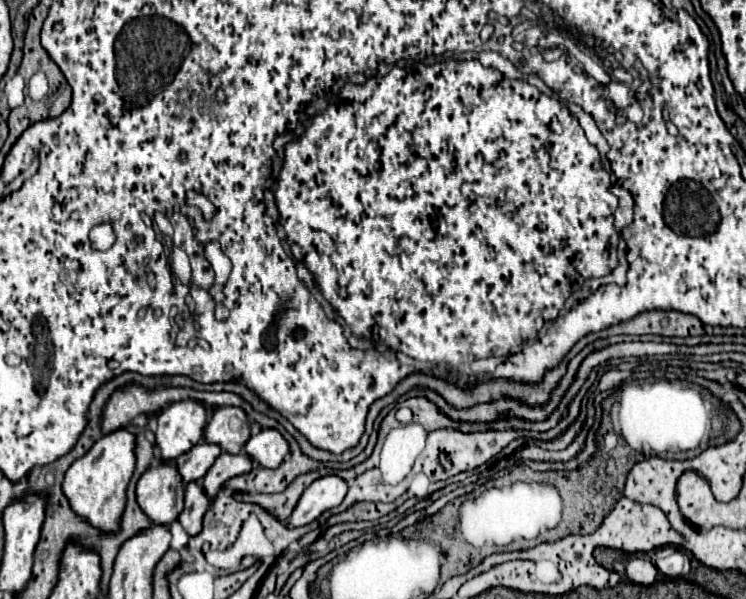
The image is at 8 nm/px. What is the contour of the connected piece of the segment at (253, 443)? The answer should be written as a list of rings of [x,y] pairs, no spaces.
[[[260,430],[246,442],[244,450],[258,466],[278,468],[288,454],[288,444],[278,430]]]

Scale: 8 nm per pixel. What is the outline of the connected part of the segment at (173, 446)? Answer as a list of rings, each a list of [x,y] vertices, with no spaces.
[[[174,402],[160,412],[156,444],[160,448],[162,462],[174,462],[202,440],[206,412],[206,406],[198,402]]]

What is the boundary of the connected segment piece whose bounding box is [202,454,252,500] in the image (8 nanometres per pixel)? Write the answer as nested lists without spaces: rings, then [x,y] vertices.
[[[220,454],[214,462],[214,466],[210,468],[210,474],[206,474],[206,478],[202,480],[202,488],[204,494],[214,500],[214,496],[220,492],[220,488],[234,476],[246,474],[252,470],[252,462],[250,458],[246,458],[246,454]]]

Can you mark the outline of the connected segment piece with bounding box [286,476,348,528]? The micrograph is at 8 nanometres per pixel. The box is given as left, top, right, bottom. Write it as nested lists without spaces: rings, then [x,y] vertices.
[[[324,476],[324,478],[316,480],[312,486],[306,488],[302,498],[298,500],[294,512],[286,520],[286,526],[298,528],[298,526],[306,526],[306,524],[318,520],[328,508],[340,506],[346,492],[348,492],[348,486],[342,478]]]

